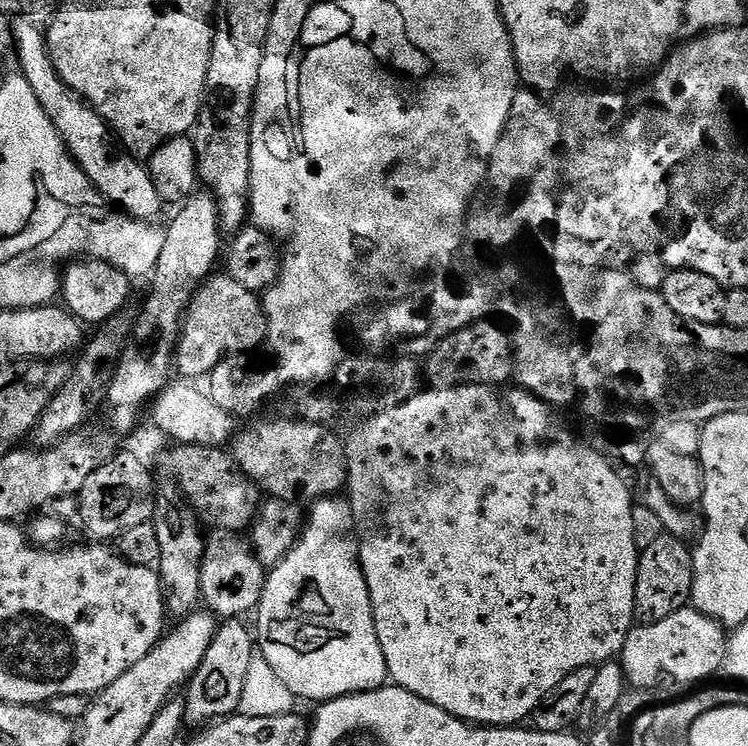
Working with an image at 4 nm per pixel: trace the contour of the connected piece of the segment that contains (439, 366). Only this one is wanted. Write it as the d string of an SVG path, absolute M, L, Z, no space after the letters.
M491 319L482 320L438 342L436 349L423 361L423 379L433 388L454 388L458 384L507 385L513 379L512 342L499 323L492 323Z

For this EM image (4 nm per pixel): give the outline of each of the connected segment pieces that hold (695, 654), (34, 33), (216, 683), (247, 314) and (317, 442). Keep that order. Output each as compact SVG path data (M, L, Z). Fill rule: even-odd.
M691 606L680 608L670 614L670 618L662 618L662 622L633 627L620 651L618 663L631 687L633 684L644 692L672 692L675 688L688 690L701 682L711 681L708 679L723 669L728 638L729 633L720 621Z
M25 14L11 17L12 43L14 56L20 59L19 75L30 82L38 102L42 102L42 110L54 122L58 134L68 147L68 154L76 165L86 174L92 187L119 211L127 212L136 220L155 221L162 208L162 201L151 181L149 169L131 152L118 143L111 127L105 124L88 101L83 100L74 90L62 82L58 70L54 70L54 62L50 58L48 37L39 23Z
M228 618L217 627L202 662L198 662L198 670L194 670L188 680L182 699L184 718L189 725L203 726L239 713L242 690L246 687L246 674L250 670L250 662L258 654L253 629L249 625L247 628L244 623L240 618Z
M213 274L194 294L188 312L184 316L184 324L180 328L180 340L176 343L175 371L179 375L181 372L184 375L181 377L188 382L199 381L199 376L211 377L212 372L228 356L255 353L255 348L265 343L267 333L268 323L261 297L255 292L246 290L246 286L234 282L234 278L230 278L227 274Z
M272 420L257 428L248 428L239 433L230 452L241 472L248 475L269 497L293 502L315 502L332 498L348 482L348 459L344 453L345 441L340 440L323 424L310 424L307 420Z

